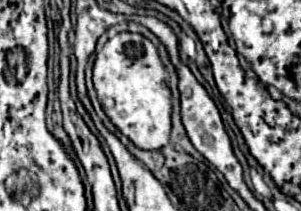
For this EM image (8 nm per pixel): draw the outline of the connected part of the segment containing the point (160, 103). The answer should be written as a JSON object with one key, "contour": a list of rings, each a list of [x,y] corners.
{"contour":[[[120,32],[114,38],[110,38],[94,60],[94,88],[98,92],[98,100],[106,116],[126,138],[134,142],[136,148],[160,150],[170,142],[170,88],[164,82],[164,66],[160,62],[160,56],[148,38],[130,32]]]}

